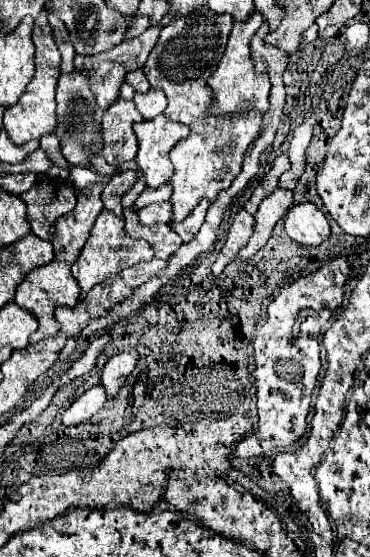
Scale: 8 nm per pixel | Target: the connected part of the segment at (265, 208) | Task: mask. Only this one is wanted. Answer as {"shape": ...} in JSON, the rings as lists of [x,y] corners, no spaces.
{"shape":[[[278,188],[258,206],[258,212],[254,216],[256,218],[254,234],[252,234],[250,242],[238,252],[238,260],[250,260],[268,242],[276,222],[288,212],[292,202],[294,202],[292,192]]]}

